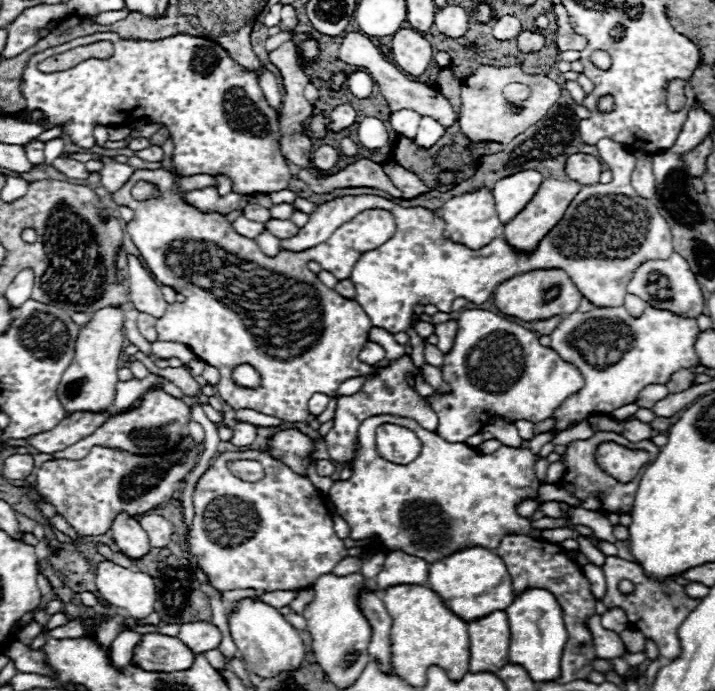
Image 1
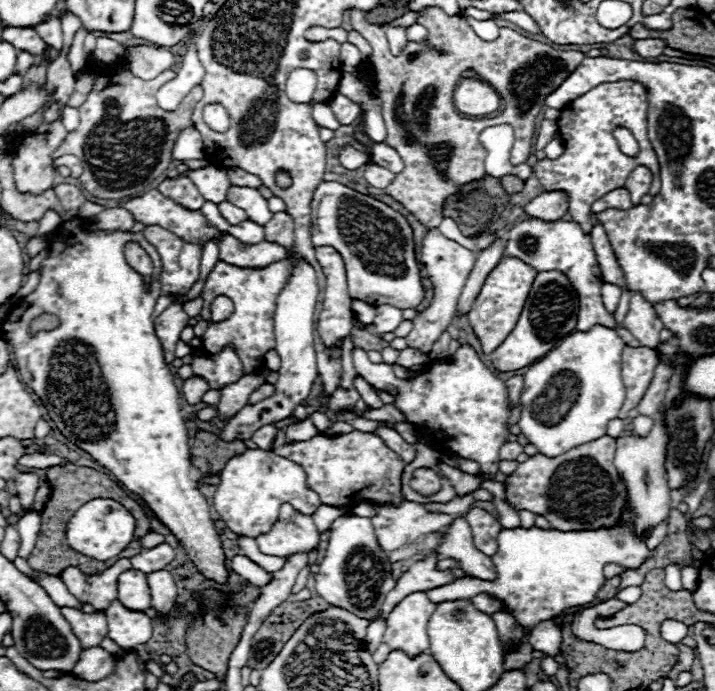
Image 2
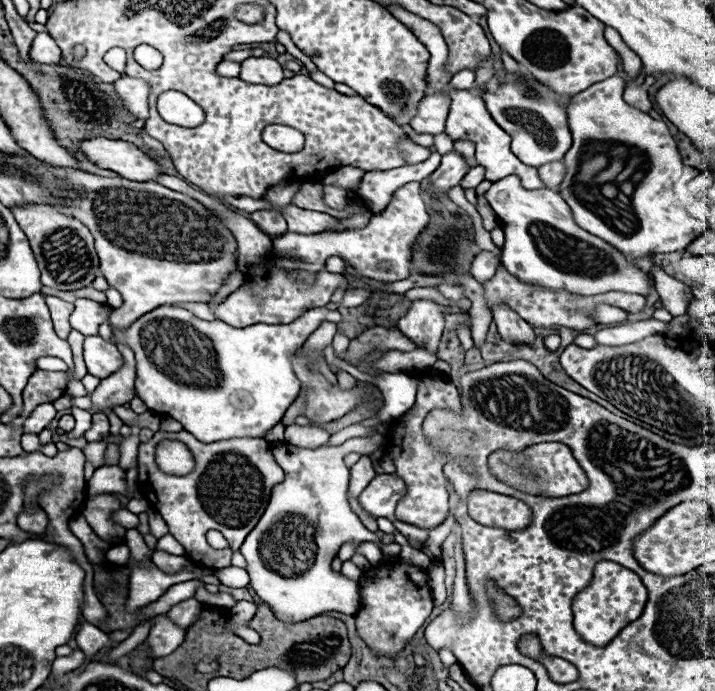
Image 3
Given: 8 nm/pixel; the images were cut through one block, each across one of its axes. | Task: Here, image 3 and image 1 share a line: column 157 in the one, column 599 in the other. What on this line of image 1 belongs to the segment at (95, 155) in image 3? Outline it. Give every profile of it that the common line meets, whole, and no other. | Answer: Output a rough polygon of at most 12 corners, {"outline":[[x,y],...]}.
{"outline":[[572,154],[566,174],[580,184],[596,184],[602,164],[590,154]]}

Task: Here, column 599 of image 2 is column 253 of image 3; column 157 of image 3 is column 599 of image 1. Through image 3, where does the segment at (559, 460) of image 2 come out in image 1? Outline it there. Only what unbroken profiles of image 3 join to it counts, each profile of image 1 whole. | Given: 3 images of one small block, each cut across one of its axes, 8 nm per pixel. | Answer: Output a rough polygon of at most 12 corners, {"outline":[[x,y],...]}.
{"outline":[[596,432],[566,446],[560,486],[582,508],[630,512],[640,476],[620,484],[596,462],[602,442],[626,440]]}

